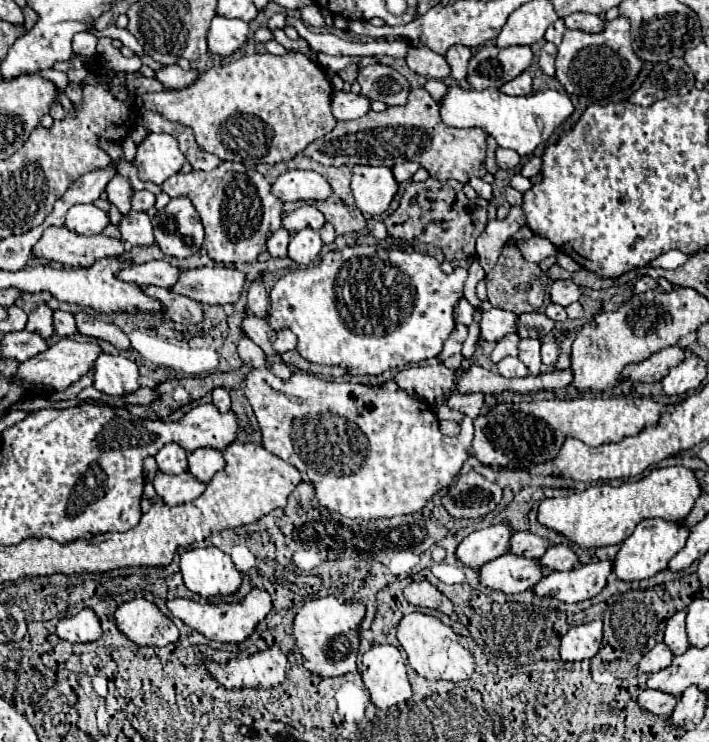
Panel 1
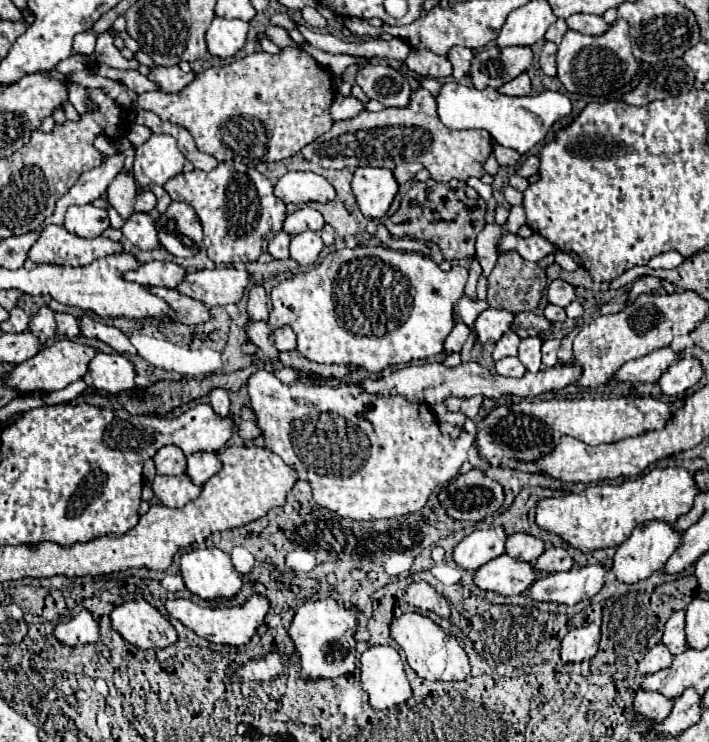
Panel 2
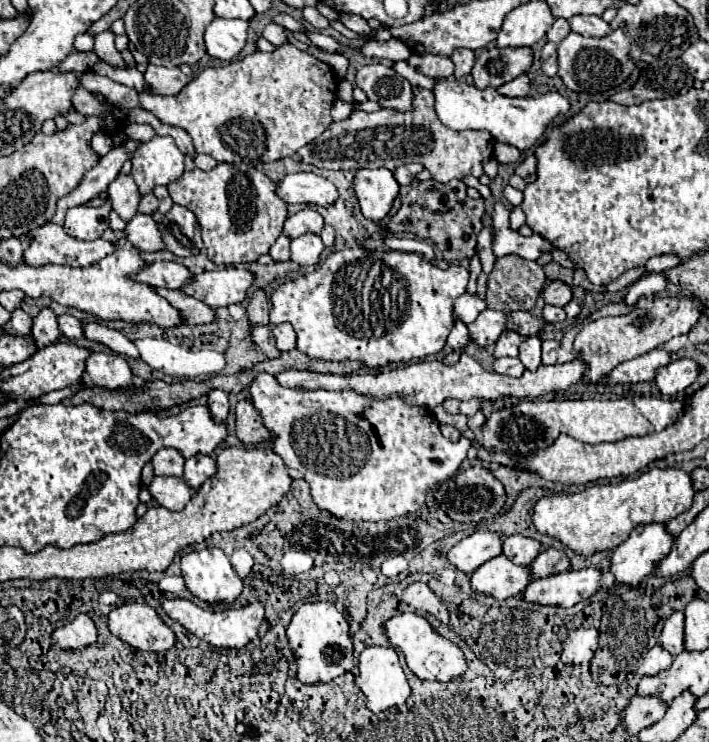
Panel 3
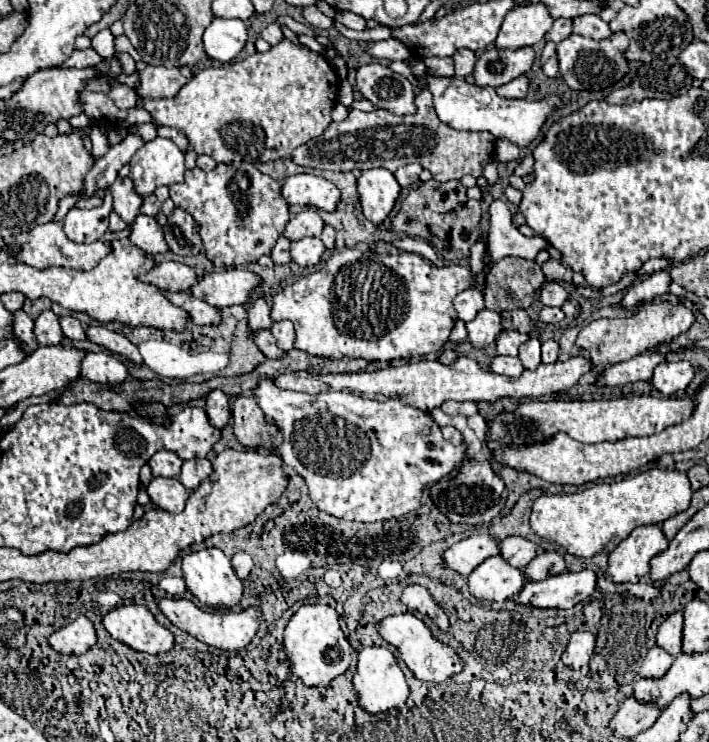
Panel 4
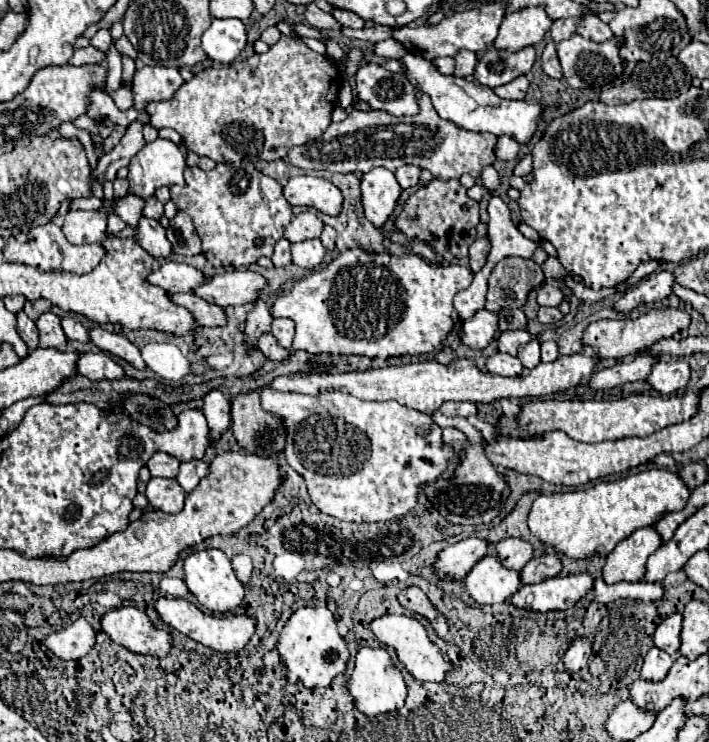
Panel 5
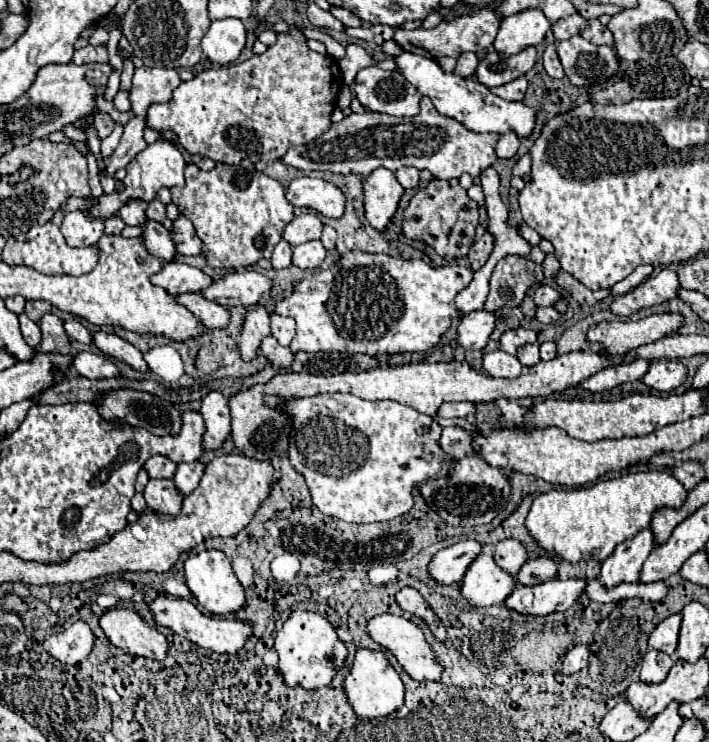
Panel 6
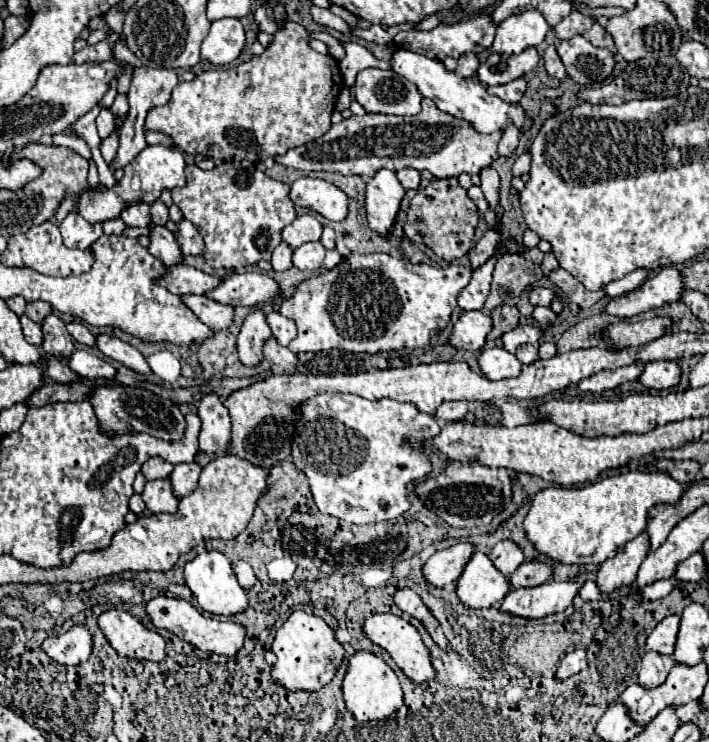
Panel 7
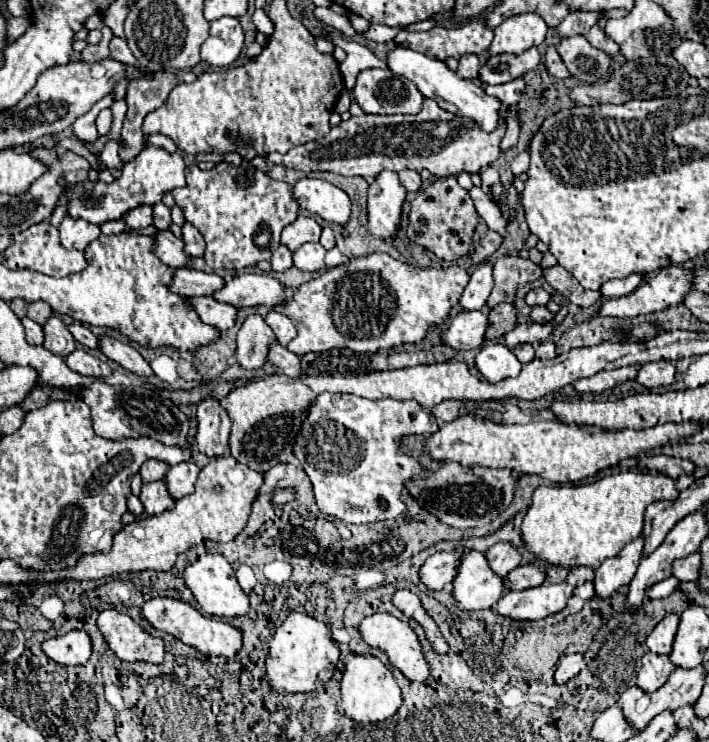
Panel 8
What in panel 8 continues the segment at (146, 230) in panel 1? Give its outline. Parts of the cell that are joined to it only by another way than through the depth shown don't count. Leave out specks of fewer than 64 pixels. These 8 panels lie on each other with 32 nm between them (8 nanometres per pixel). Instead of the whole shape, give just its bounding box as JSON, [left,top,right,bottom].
[152,230,188,268]

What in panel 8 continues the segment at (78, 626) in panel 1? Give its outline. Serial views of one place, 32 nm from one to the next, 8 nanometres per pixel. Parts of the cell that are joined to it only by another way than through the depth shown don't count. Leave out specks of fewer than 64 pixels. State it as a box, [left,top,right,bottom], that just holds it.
[42,630,92,666]

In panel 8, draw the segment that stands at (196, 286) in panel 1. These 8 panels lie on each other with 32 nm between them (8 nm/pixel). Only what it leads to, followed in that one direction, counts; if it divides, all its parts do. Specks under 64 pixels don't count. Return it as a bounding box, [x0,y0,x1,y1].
[214,274,286,308]

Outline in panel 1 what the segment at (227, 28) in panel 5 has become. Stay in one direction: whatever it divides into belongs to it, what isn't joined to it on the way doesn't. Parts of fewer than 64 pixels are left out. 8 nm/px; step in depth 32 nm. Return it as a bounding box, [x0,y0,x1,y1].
[208,16,248,56]

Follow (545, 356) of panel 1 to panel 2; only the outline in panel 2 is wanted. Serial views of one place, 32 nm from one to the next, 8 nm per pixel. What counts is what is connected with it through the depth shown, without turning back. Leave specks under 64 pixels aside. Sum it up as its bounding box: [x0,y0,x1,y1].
[542,340,560,368]

